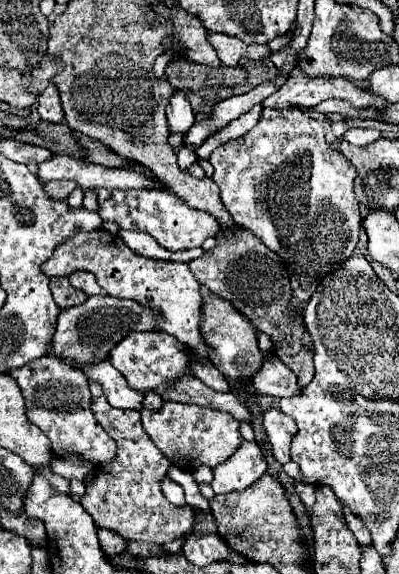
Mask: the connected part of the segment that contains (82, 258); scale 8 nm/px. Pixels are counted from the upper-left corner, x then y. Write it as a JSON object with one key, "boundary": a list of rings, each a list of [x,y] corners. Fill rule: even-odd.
{"boundary":[[[100,228],[94,232],[78,233],[78,236],[72,236],[66,242],[58,244],[52,258],[42,264],[42,270],[50,278],[70,276],[76,270],[92,272],[106,294],[114,298],[130,298],[142,306],[156,310],[162,316],[162,322],[158,324],[160,328],[156,330],[172,334],[176,340],[184,342],[188,348],[198,352],[198,356],[208,356],[208,346],[204,344],[198,328],[202,306],[200,284],[190,272],[188,264],[144,258],[132,252],[120,236],[108,234]]]}

